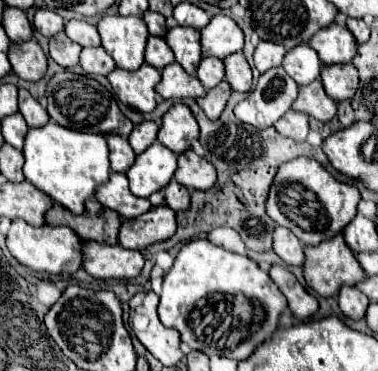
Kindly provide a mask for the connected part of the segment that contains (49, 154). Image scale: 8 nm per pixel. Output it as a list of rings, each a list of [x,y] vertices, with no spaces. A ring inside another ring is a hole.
[[[54,121],[44,127],[34,127],[24,137],[24,175],[36,189],[44,191],[66,209],[78,213],[84,201],[108,179],[110,161],[108,145],[100,133],[80,133],[66,129]]]

